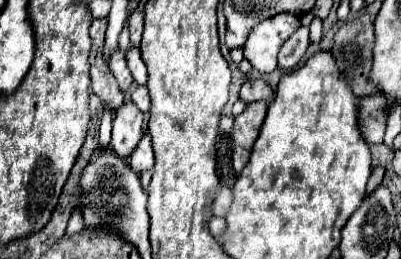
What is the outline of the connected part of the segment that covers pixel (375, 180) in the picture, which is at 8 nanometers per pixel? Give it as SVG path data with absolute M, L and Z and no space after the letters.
M378 166L373 167L371 175L367 183L367 190L365 198L370 196L370 194L382 183L385 172L378 172Z

